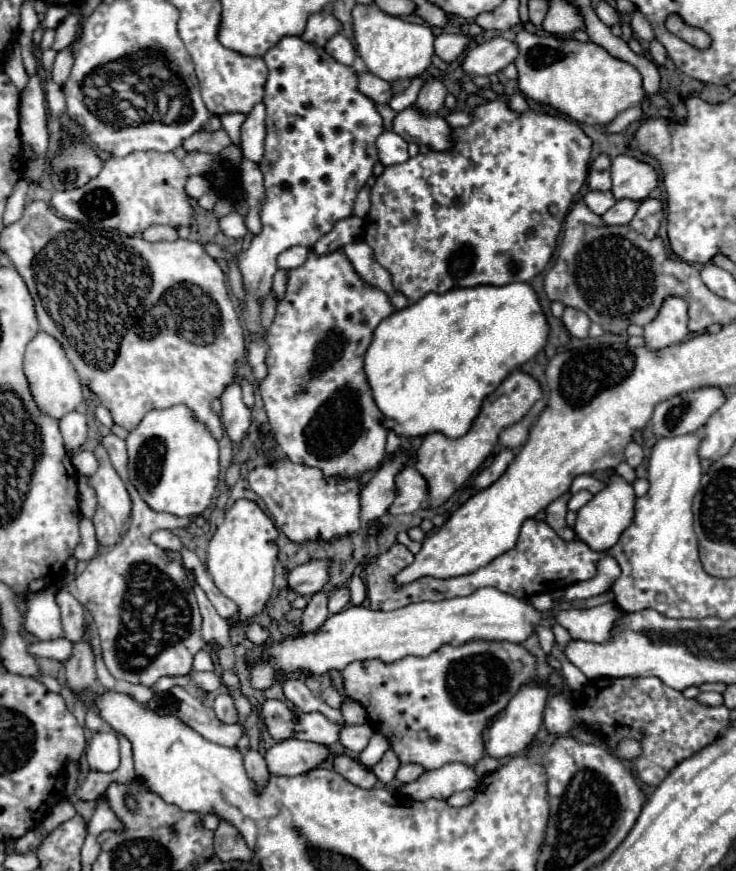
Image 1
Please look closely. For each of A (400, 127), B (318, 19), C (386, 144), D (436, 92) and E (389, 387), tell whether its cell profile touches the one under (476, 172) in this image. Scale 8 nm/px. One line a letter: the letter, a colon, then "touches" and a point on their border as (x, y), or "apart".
A: touches (450, 146)
B: apart
C: touches (397, 163)
D: apart
E: touches (467, 286)

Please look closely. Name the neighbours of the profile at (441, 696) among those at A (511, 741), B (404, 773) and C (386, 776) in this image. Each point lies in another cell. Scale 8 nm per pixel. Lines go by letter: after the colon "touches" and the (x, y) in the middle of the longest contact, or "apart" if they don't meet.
A: touches (501, 711)
B: touches (414, 764)
C: touches (395, 755)

